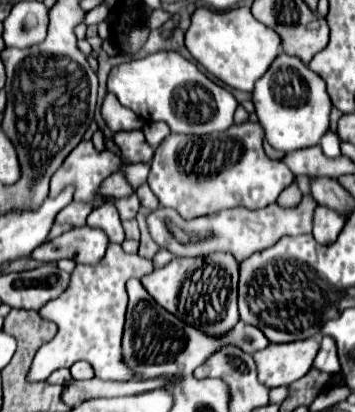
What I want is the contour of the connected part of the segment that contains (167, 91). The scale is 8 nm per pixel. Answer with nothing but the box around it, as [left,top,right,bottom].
[107,51,237,133]

